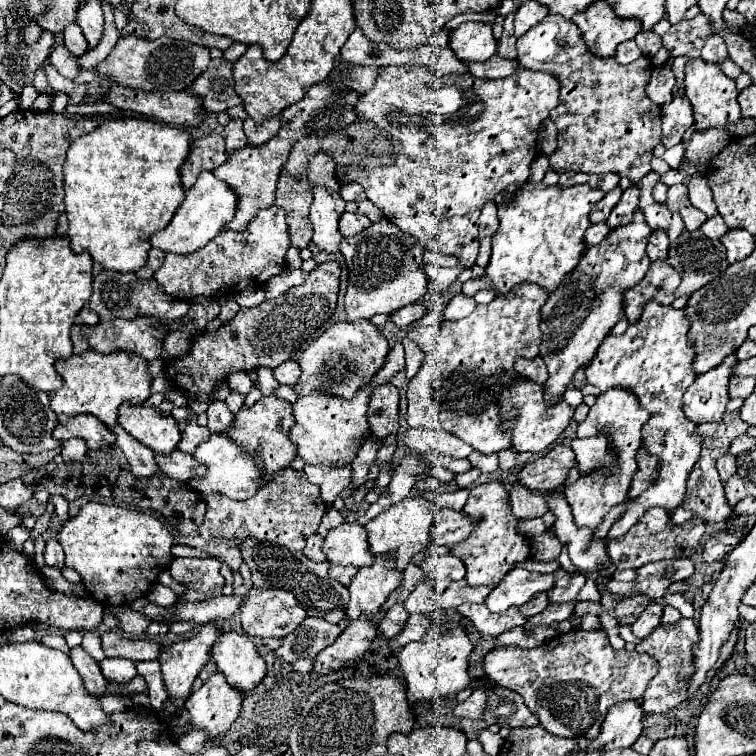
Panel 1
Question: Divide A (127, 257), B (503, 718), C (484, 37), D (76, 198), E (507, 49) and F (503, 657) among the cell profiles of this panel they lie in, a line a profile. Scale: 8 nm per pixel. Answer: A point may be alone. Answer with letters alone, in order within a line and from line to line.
A D
B
C
E
F

